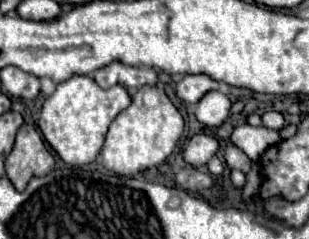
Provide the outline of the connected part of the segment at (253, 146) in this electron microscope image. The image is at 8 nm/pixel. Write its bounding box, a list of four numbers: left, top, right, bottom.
[230,123,280,161]

